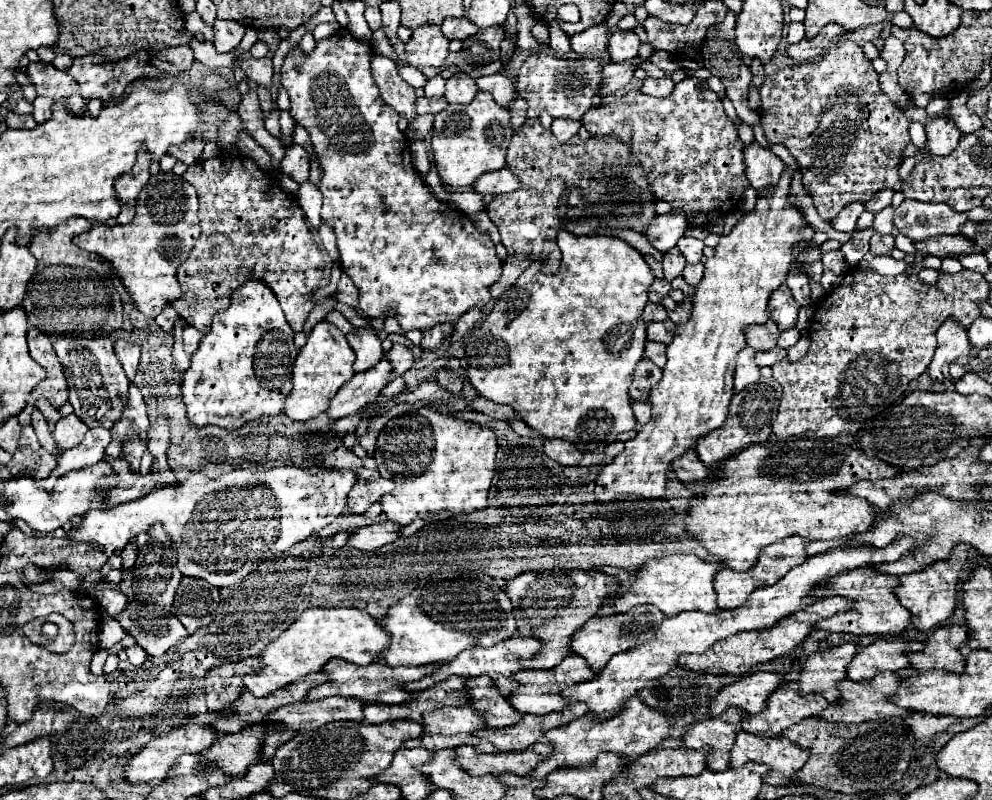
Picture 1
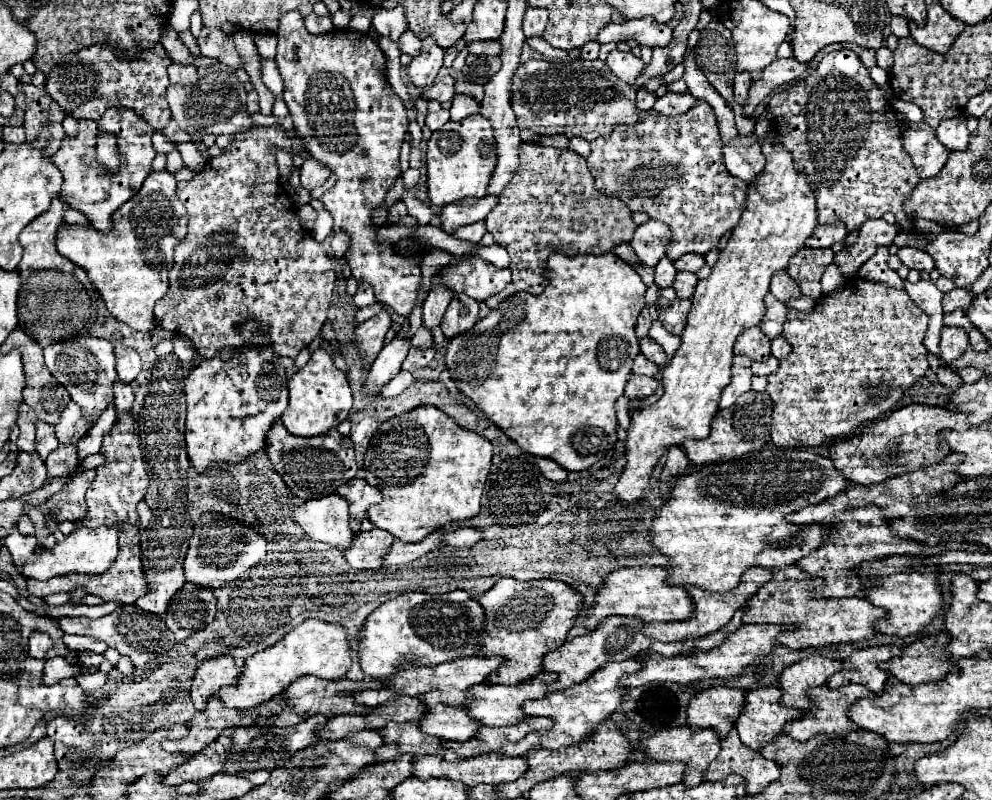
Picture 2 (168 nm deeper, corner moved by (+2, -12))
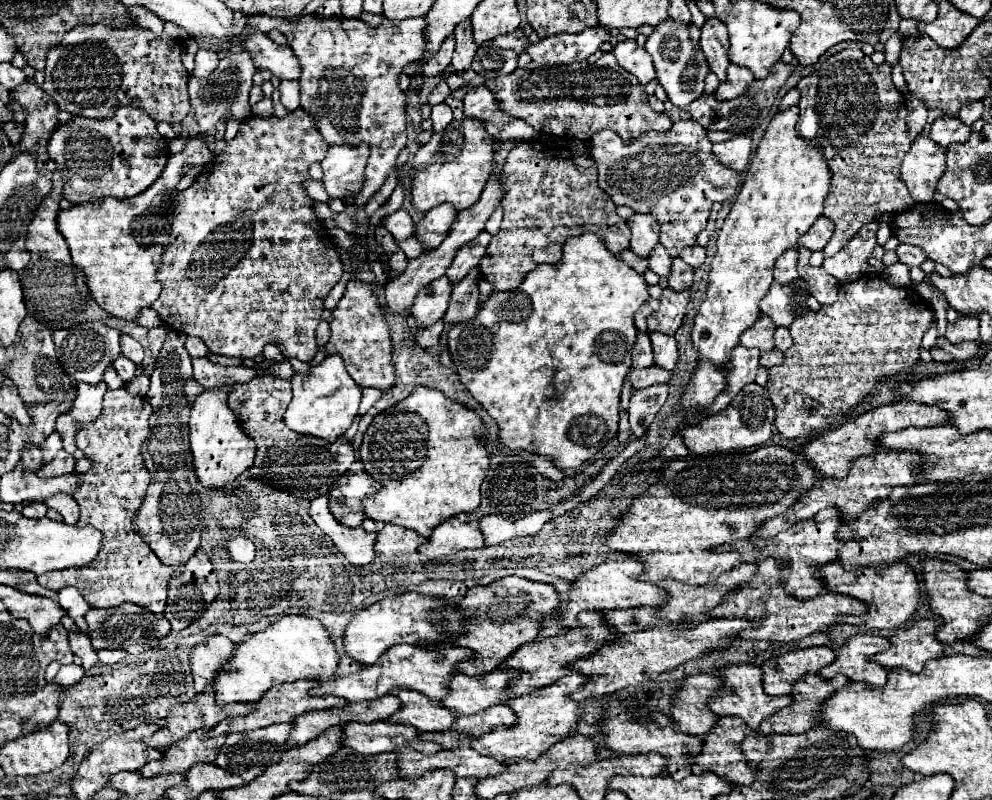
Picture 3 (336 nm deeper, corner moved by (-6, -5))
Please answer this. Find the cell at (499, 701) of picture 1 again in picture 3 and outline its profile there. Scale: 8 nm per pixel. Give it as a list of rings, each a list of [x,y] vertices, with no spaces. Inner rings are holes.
[[[397,688],[397,692],[391,694],[401,700],[401,714],[391,716],[389,722],[409,724],[421,732],[441,732],[449,730],[451,724],[457,720],[457,712],[445,708],[437,700],[427,698],[423,692]]]

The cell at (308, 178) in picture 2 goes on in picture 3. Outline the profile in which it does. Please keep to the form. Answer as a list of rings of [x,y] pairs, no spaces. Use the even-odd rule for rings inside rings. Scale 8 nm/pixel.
[[[361,144],[359,148],[331,146],[327,150],[321,168],[323,186],[331,198],[345,198],[347,194],[353,194],[357,192],[357,188],[361,188],[367,156],[367,144]]]

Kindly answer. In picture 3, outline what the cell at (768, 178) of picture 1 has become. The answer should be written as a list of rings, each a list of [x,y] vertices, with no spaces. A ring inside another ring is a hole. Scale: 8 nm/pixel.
[[[737,134],[727,142],[713,144],[713,152],[727,168],[743,174],[753,152],[753,140],[747,134]]]

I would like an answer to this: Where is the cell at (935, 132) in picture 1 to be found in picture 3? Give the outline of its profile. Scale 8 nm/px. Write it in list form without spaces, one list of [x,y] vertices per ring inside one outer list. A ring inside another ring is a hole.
[[[919,134],[901,164],[901,176],[917,204],[933,204],[935,186],[945,172],[945,148]]]

